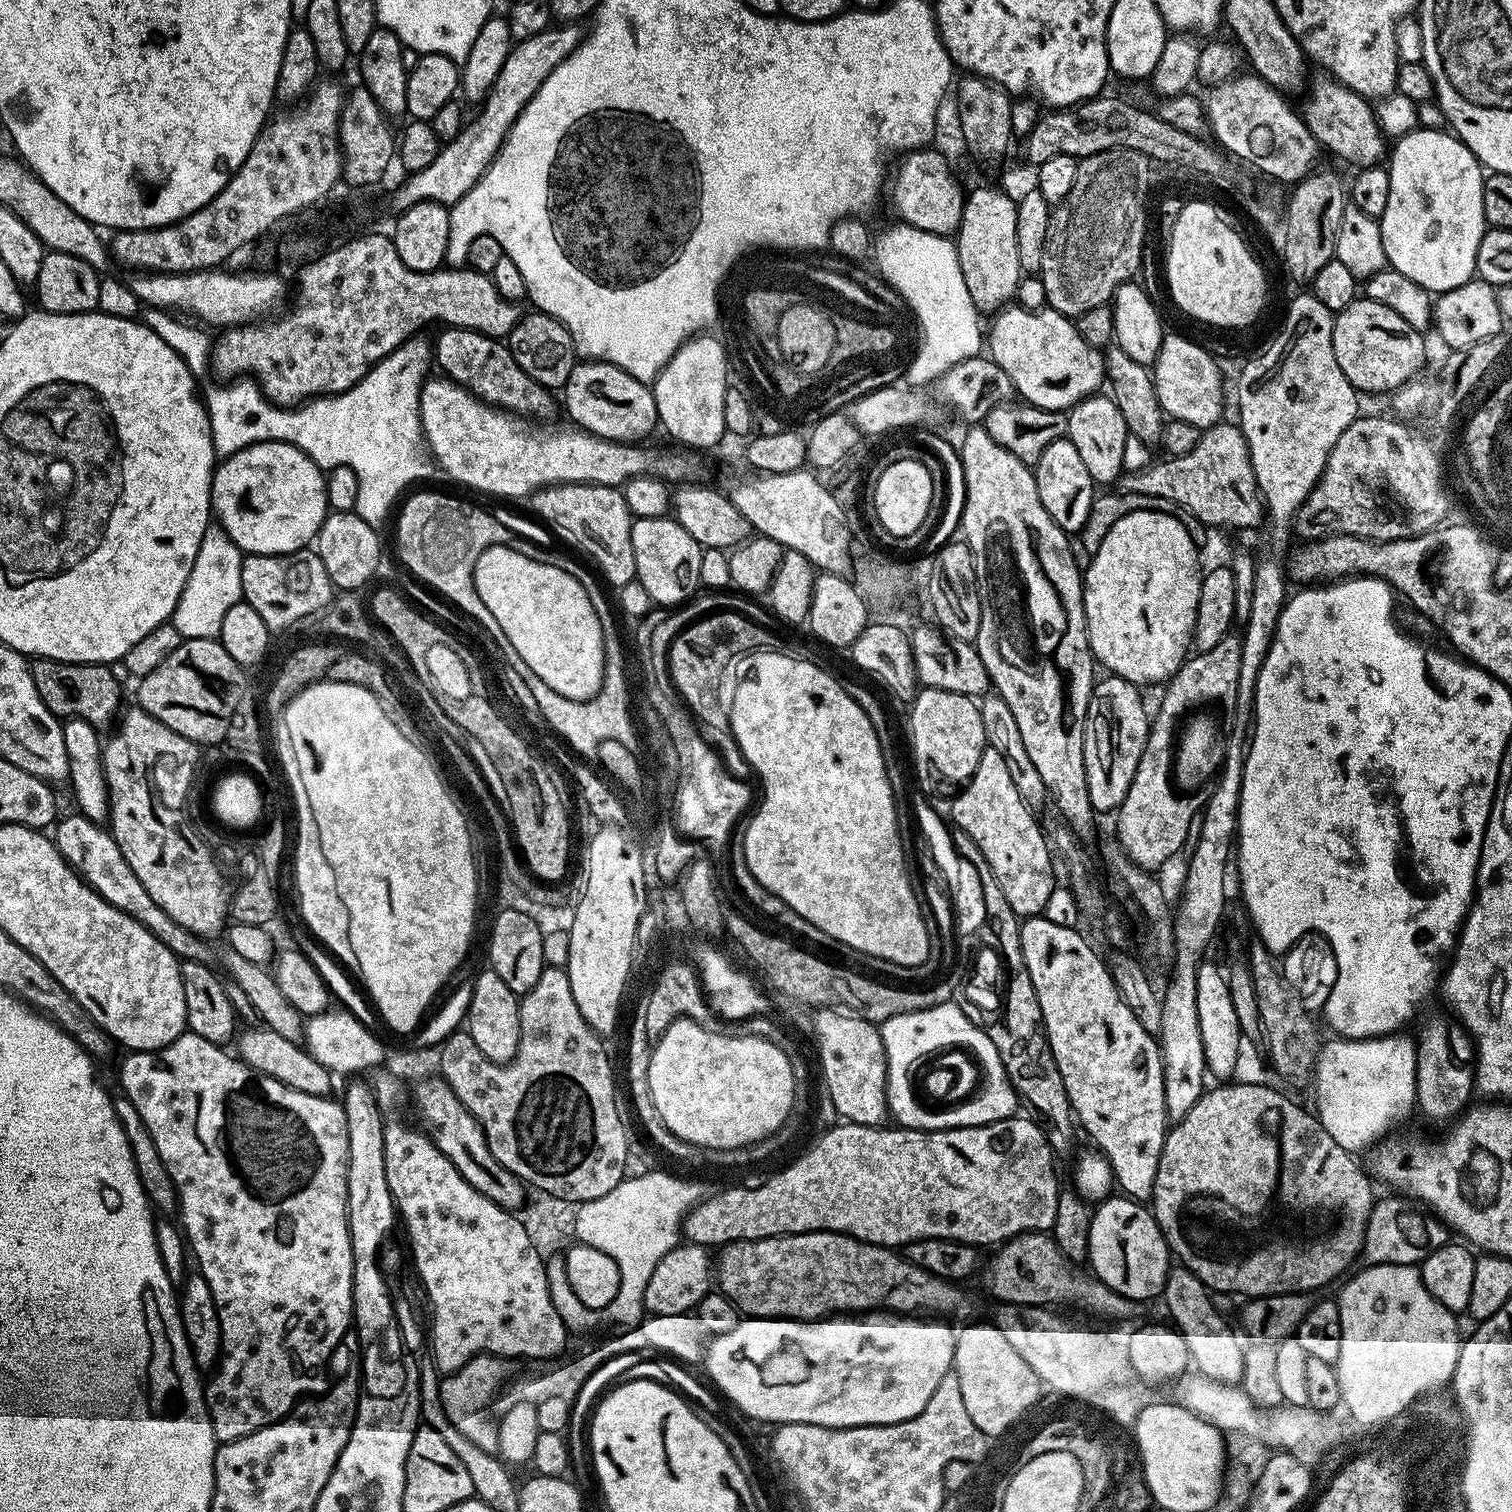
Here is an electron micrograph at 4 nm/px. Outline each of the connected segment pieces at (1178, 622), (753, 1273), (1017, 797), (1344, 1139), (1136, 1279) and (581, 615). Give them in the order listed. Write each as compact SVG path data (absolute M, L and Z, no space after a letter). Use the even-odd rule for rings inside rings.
M1142 510L1134 514L1126 514L1126 518L1118 518L1114 526L1110 526L1110 534L1102 538L1102 546L1098 546L1096 553L1092 554L1092 561L1088 569L1082 572L1084 582L1084 613L1086 614L1086 626L1088 627L1088 645L1092 651L1095 663L1100 664L1111 675L1120 676L1123 680L1129 680L1131 684L1137 686L1147 686L1150 684L1163 685L1171 680L1173 674L1184 665L1184 661L1189 659L1190 645L1192 644L1192 631L1196 625L1196 611L1198 610L1198 590L1202 579L1202 567L1196 561L1198 549L1194 542L1190 540L1187 533L1185 521L1179 516L1167 516L1164 510L1151 512Z
M789 1232L787 1236L767 1236L761 1240L737 1240L735 1244L725 1244L719 1249L720 1260L714 1264L714 1280L719 1291L723 1292L736 1303L741 1313L748 1318L787 1318L790 1320L822 1320L829 1314L868 1314L873 1310L887 1310L892 1314L916 1314L919 1308L925 1308L925 1313L935 1314L940 1318L952 1318L948 1316L968 1316L972 1312L972 1300L963 1292L959 1283L951 1280L943 1280L941 1276L931 1276L929 1272L923 1272L914 1262L908 1260L907 1255L898 1253L891 1247L882 1244L868 1244L864 1240L846 1232Z
M985 747L982 758L978 758L974 774L961 788L964 789L952 800L951 823L965 831L979 850L982 850L1014 914L1019 918L1041 915L1045 911L1043 908L1051 902L1052 891L1056 888L1056 876L1052 873L1054 856L1041 821L1032 817L1035 816L1033 809L1029 808L1022 794L1018 794L1017 788L1014 787L1014 778L1010 778L1010 770L1006 770L1002 754L998 754L998 750Z
M1404 1035L1371 1036L1369 1040L1332 1038L1329 1044L1319 1045L1314 1069L1314 1081L1316 1080L1314 1115L1326 1130L1326 1134L1330 1134L1330 1138L1334 1138L1334 1142L1338 1142L1338 1146L1342 1146L1347 1152L1361 1154L1360 1152L1366 1151L1367 1153L1373 1146L1379 1145L1389 1135L1387 1132L1399 1120L1406 1119L1408 1111L1416 1104L1418 1044L1415 1039L1412 1041L1410 1037Z
M1123 1194L1109 1195L1095 1205L1088 1231L1086 1260L1092 1263L1095 1279L1137 1302L1151 1296L1159 1297L1170 1271L1170 1249L1156 1225L1156 1217L1143 1203Z
M508 544L491 545L481 557L478 558L476 569L473 572L473 584L478 592L478 597L486 604L486 607L494 614L495 621L501 627L503 639L508 648L513 648L518 652L519 657L530 666L534 674L550 686L551 690L557 691L563 698L574 700L589 700L598 695L600 688L603 685L604 672L604 640L603 630L600 625L598 614L594 614L594 606L590 602L590 598L586 594L586 590L582 586L582 582L578 578L574 578L570 574L566 574L566 570L562 570L557 565L548 565L546 562L536 561L534 558L526 557L515 547Z

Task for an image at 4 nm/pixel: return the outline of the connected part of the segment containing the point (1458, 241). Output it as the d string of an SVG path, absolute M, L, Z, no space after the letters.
M1417 126L1412 132L1408 132L1404 136L1399 137L1393 144L1396 145L1393 148L1391 145L1390 159L1386 164L1388 173L1390 174L1390 198L1386 201L1386 210L1378 217L1380 229L1382 230L1382 246L1386 250L1388 264L1394 270L1406 274L1406 278L1418 282L1423 288L1427 288L1433 294L1449 292L1458 286L1462 286L1467 280L1471 280L1477 275L1476 259L1478 258L1478 246L1482 242L1486 231L1484 211L1482 210L1482 190L1484 189L1485 169L1482 167L1480 161L1476 159L1474 153L1465 146L1463 140L1448 130L1438 128L1428 129Z

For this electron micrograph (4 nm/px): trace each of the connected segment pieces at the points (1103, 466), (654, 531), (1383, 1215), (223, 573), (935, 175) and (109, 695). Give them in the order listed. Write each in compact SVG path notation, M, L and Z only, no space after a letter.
M1093 394L1087 396L1085 400L1080 400L1067 409L1068 434L1066 439L1078 450L1082 457L1082 463L1086 465L1086 470L1090 470L1090 478L1097 485L1115 485L1116 479L1124 472L1122 466L1122 449L1126 447L1128 427L1126 418L1122 418L1122 410L1112 401L1111 395Z
M665 515L633 519L632 545L636 579L642 586L646 586L646 594L650 594L650 598L657 605L683 605L701 587L701 546L694 542L694 538L690 538L690 534L686 534L686 530L682 530L682 526L674 518Z
M1399 1194L1377 1199L1366 1226L1362 1260L1370 1264L1411 1264L1419 1266L1434 1250L1449 1243L1450 1228L1438 1217L1429 1214L1417 1201Z
M210 526L206 534L202 534L202 546L198 546L198 558L194 558L194 570L190 570L190 578L186 578L186 586L178 598L178 606L172 611L170 623L174 625L186 640L207 640L219 637L222 630L222 618L226 618L226 610L230 606L241 603L242 562L244 556L226 530L219 526Z
M925 146L917 151L909 152L903 157L896 177L891 177L892 204L901 221L913 224L923 232L935 236L951 237L962 222L964 209L965 189L960 189L958 181L952 177L952 168L948 160L940 152L935 152L935 147Z
M37 657L29 665L35 689L43 704L57 718L75 718L90 722L98 732L115 721L122 703L122 684L114 678L109 665L64 664L60 660Z

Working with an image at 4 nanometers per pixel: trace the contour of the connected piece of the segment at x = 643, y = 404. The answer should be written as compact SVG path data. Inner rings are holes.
M581 359L574 370L570 370L570 378L564 383L562 395L562 408L568 411L567 419L575 427L593 432L603 440L640 442L643 436L658 428L656 399L651 387L605 360Z

